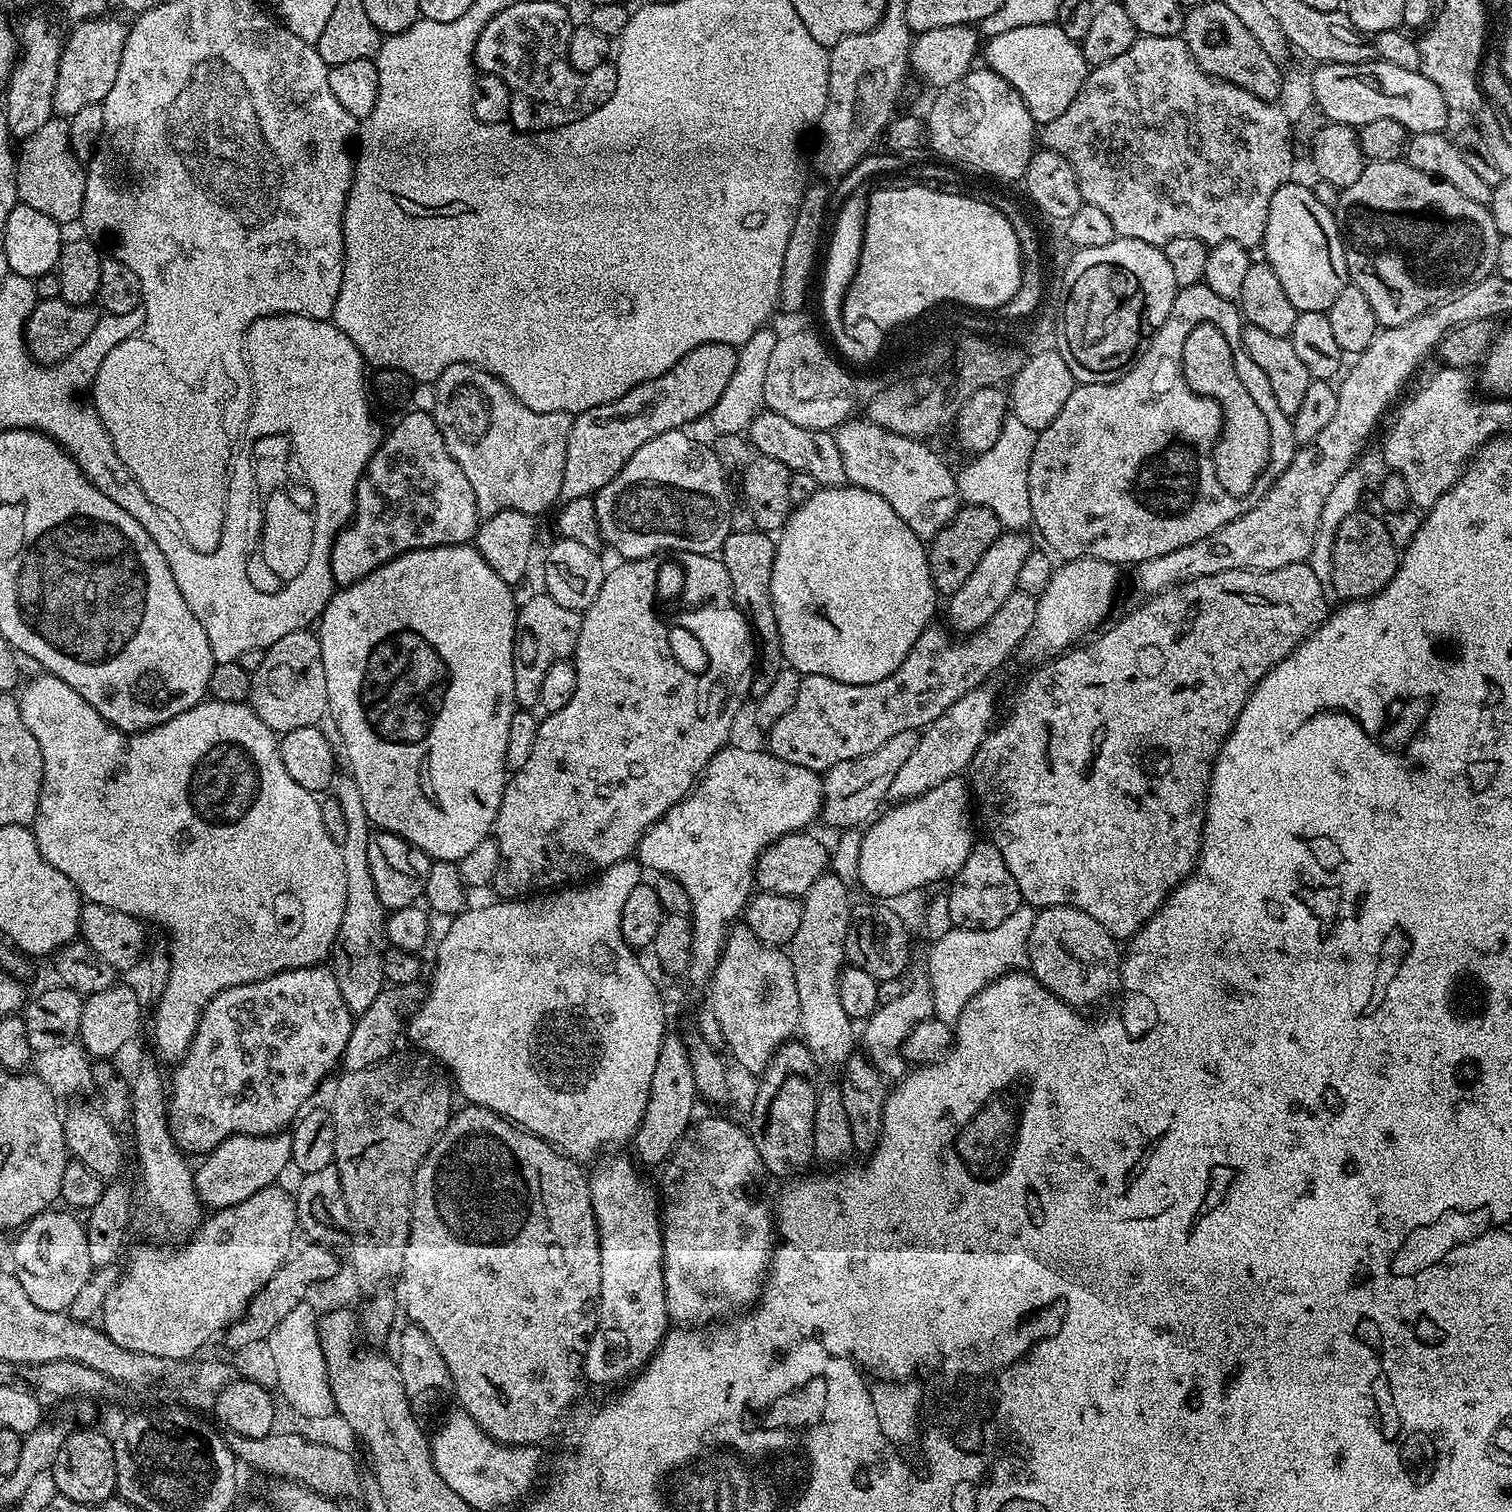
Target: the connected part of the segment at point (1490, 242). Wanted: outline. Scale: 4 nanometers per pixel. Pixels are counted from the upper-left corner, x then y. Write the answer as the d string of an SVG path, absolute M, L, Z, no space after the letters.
M1407 159L1365 163L1357 180L1342 189L1334 215L1340 226L1340 239L1344 242L1348 279L1366 294L1366 302L1370 302L1370 310L1374 310L1377 325L1402 326L1459 288L1496 271L1501 235L1491 211L1485 205L1470 202L1470 198L1462 198L1450 182L1414 170Z

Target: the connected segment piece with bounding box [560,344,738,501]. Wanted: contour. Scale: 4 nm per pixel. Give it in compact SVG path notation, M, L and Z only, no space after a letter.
M703 344L683 356L669 372L659 376L657 380L640 384L639 387L628 392L623 399L579 413L572 421L570 442L566 446L566 470L560 491L561 497L565 501L583 496L595 497L596 493L602 491L622 471L628 459L639 448L646 446L646 442L688 426L684 424L704 420L722 398L723 391L734 376L737 353L737 349L730 344Z

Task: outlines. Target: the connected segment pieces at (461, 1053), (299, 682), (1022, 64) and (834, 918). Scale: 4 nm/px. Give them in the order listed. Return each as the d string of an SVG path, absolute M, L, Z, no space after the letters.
M629 858L627 860L619 860L614 866L604 869L595 878L589 879L587 882L581 883L579 886L568 886L563 890L553 891L551 894L541 895L539 898L517 898L515 900L501 899L500 904L488 904L485 908L472 908L460 913L459 916L451 917L450 923L452 924L448 928L448 933L440 940L440 945L436 948L436 969L432 972L432 989L428 992L428 997L420 1004L420 1009L413 1014L412 1020L407 1021L406 1024L406 1036L407 1039L412 1039L417 1044L415 1047L419 1049L421 1053L427 1054L435 1058L447 1071L450 1073L451 1079L454 1081L455 1087L465 1096L469 1105L476 1105L478 1107L484 1107L488 1111L492 1111L496 1115L500 1115L507 1119L510 1123L517 1126L517 1128L523 1129L526 1132L532 1133L538 1138L542 1138L553 1148L564 1153L565 1156L571 1156L573 1160L577 1162L585 1162L584 1160L595 1161L603 1148L612 1148L615 1144L624 1144L633 1139L636 1134L636 1129L639 1128L641 1120L644 1118L644 1111L646 1110L646 1102L648 1101L648 1095L650 1094L650 1078L654 1078L654 1066L658 1066L658 1054L660 1048L664 1045L664 1037L666 1035L666 1029L664 1029L664 1012L666 1013L666 1005L661 989L656 988L656 984L652 981L652 976L646 969L640 965L640 960L637 953L627 944L622 938L622 902L626 902L628 897L634 890L634 886L638 886L642 883L642 865L639 859Z
M305 630L286 634L286 638L278 638L271 644L262 658L262 666L252 673L252 694L250 707L272 732L283 734L299 728L311 728L319 725L323 716L329 715L328 690L326 684L326 666L323 665L320 637L315 631Z
M1056 23L1018 26L1018 30L1006 30L1006 34L991 37L983 45L982 60L1018 92L1040 126L1054 122L1058 114L1065 112L1066 106L1074 102L1078 90L1084 88L1084 79L1090 71L1090 65L1084 60L1083 47L1066 38Z
M836 874L820 875L805 893L802 923L790 945L790 959L798 987L799 1031L818 1066L842 1066L855 1051L854 1022L842 1007L840 974L846 954L845 940L852 917L848 888Z

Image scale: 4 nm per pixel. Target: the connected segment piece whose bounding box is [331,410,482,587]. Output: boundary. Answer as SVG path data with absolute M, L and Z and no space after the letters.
M415 410L409 411L409 413L409 416L402 417L401 420L393 426L392 433L390 433L389 436L387 433L387 435L381 439L379 448L376 449L375 455L372 456L370 463L367 464L367 468L359 480L359 486L356 487L356 502L351 526L345 527L332 544L331 574L333 583L339 587L349 587L353 584L357 584L357 582L369 576L373 571L379 570L383 564L389 564L392 560L407 552L414 552L416 550L422 550L423 548L452 547L455 544L466 544L476 539L477 529L482 523L482 517L476 505L474 490L470 486L470 482L466 479L466 474L462 474L462 466L458 466L458 462L454 462L450 450L446 450L446 442L438 430L436 419L432 417L432 413L417 412Z

